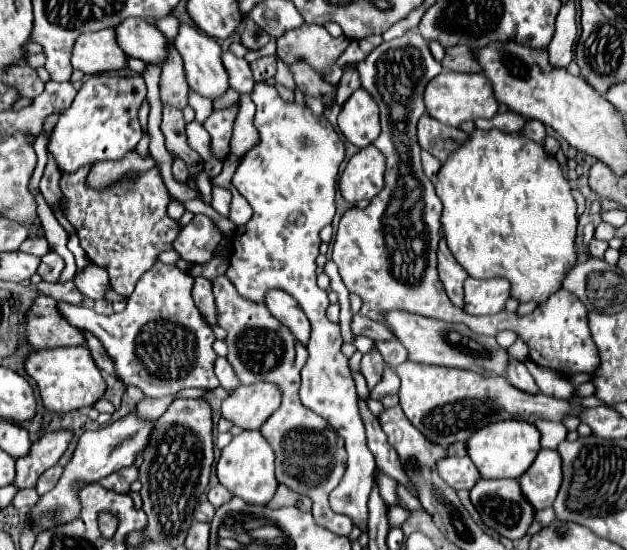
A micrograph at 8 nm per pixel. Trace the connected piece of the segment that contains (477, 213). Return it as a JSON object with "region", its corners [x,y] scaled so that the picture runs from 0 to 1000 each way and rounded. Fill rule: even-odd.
{"region":[[[793,235],[786,238],[754,238],[748,256],[726,275],[700,307],[697,315],[697,358],[707,369],[707,391],[703,391],[703,413],[707,413],[707,427],[713,435],[713,445],[719,453],[719,460],[726,464],[726,471],[738,482],[738,489],[758,504],[758,507],[783,507],[783,504],[802,504],[815,515],[815,544],[828,547],[828,551],[869,551],[882,533],[892,529],[892,522],[898,522],[898,511],[904,504],[904,496],[917,485],[920,478],[920,376],[917,376],[917,362],[911,355],[911,340],[904,322],[898,318],[892,296],[876,285],[866,275],[866,264],[856,264],[850,256],[841,256],[837,249],[828,249],[828,242],[799,242]]]}

